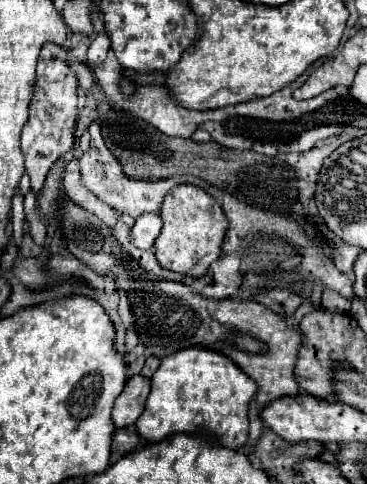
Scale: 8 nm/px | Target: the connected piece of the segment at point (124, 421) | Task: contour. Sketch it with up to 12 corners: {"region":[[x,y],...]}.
{"region":[[132,376],[114,402],[116,428],[134,426],[150,394],[150,380]]}

